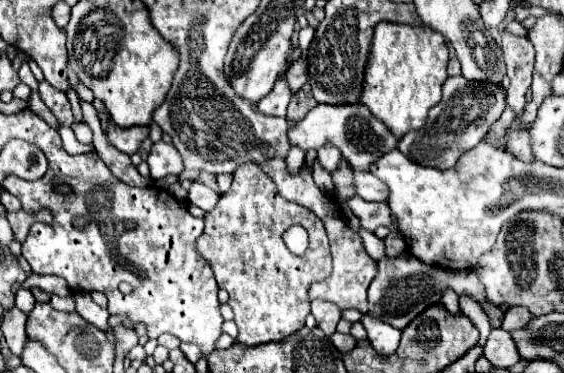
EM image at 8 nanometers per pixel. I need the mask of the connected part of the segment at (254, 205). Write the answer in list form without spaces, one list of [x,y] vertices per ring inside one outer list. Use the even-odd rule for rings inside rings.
[[[248,162],[234,172],[230,190],[222,194],[216,208],[206,214],[204,224],[206,228],[196,248],[214,270],[218,286],[230,294],[228,304],[238,326],[234,342],[242,348],[254,348],[266,342],[280,342],[304,328],[304,320],[310,314],[308,288],[332,272],[326,230],[314,212],[284,200],[262,168]],[[292,224],[300,224],[308,230],[310,248],[304,256],[292,254],[282,240],[282,234]]]

